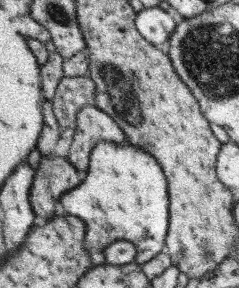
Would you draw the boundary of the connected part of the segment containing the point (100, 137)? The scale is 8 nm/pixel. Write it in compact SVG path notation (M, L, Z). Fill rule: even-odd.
M96 105L84 106L77 113L76 131L72 137L68 159L82 175L89 168L91 149L98 142L121 144L127 139L114 119L106 114Z

